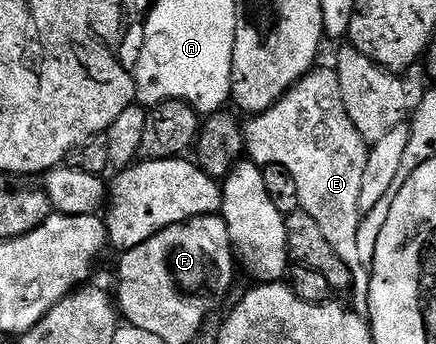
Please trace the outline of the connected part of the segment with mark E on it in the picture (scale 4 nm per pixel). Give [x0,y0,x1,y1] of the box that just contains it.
[242,66,370,317]

